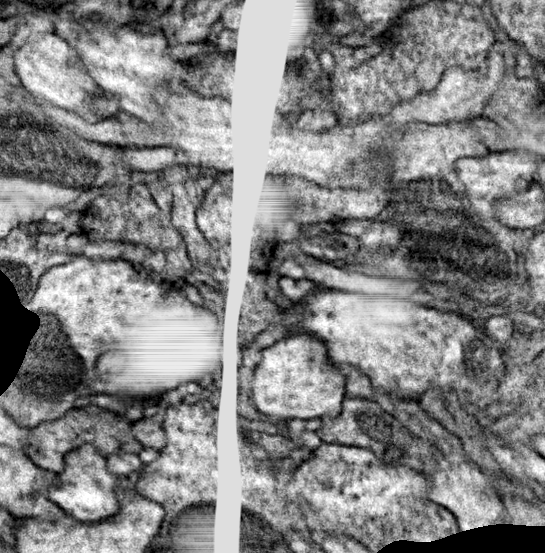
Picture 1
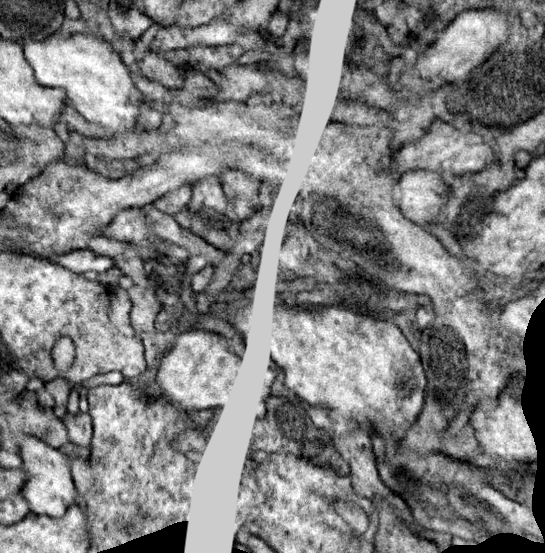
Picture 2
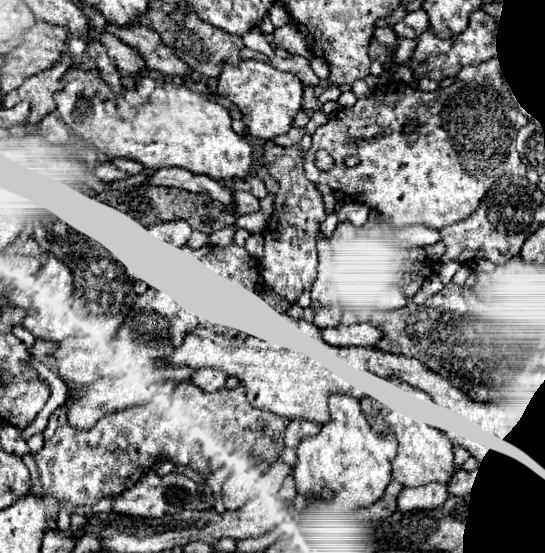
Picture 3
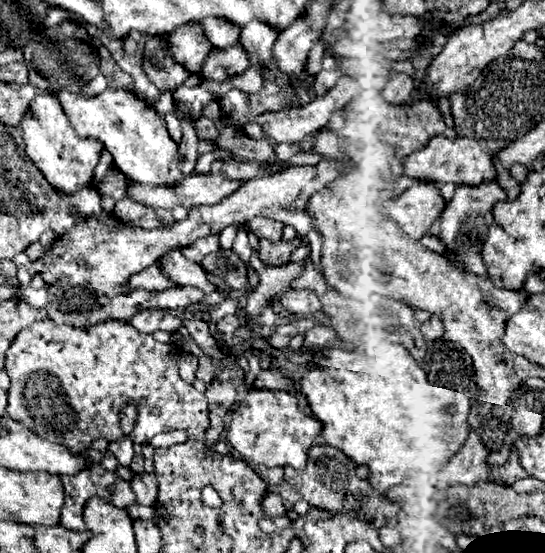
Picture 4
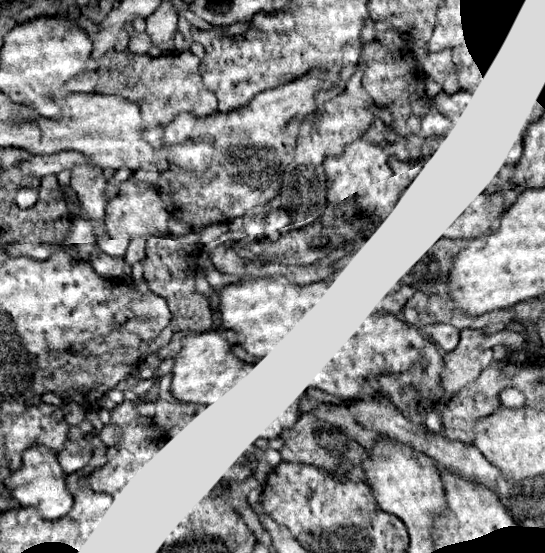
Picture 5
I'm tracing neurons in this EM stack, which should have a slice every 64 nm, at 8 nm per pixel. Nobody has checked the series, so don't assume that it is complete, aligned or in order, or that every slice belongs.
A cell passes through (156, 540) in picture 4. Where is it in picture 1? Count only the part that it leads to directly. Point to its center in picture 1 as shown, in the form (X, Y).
(121, 463)

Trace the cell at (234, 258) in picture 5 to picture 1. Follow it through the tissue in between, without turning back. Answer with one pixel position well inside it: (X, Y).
(289, 269)

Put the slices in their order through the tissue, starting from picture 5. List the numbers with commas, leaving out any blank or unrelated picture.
5, 3, 1, 2, 4

